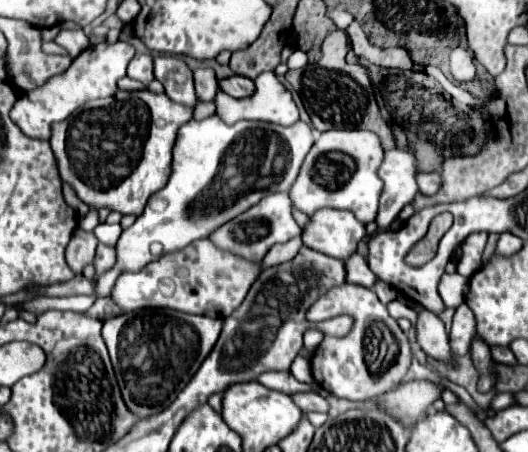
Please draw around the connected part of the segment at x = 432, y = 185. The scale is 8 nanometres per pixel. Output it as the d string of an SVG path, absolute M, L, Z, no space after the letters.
M420 172L418 186L424 196L432 196L442 188L442 176L438 172Z

